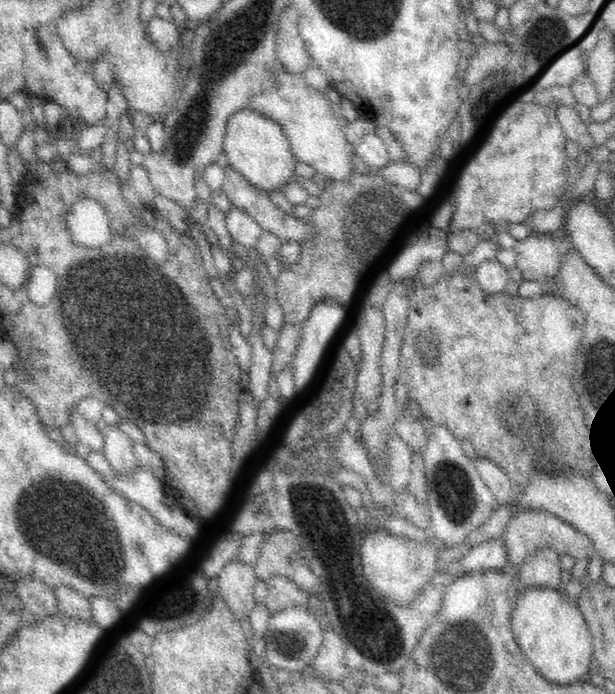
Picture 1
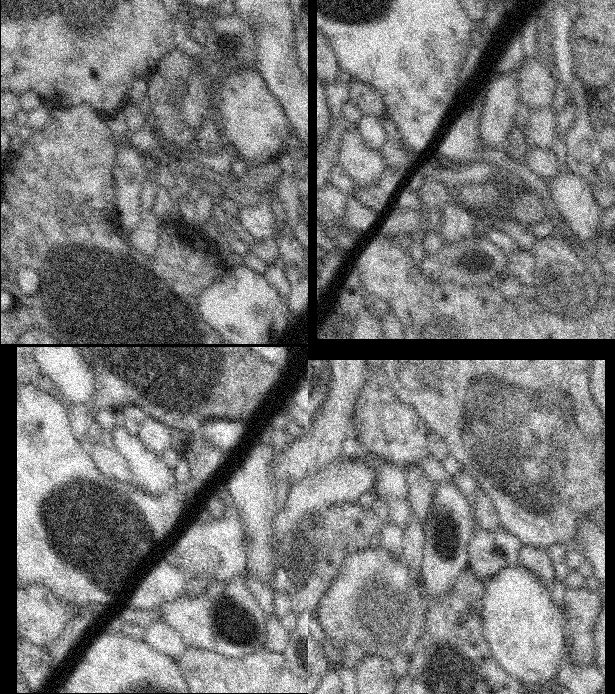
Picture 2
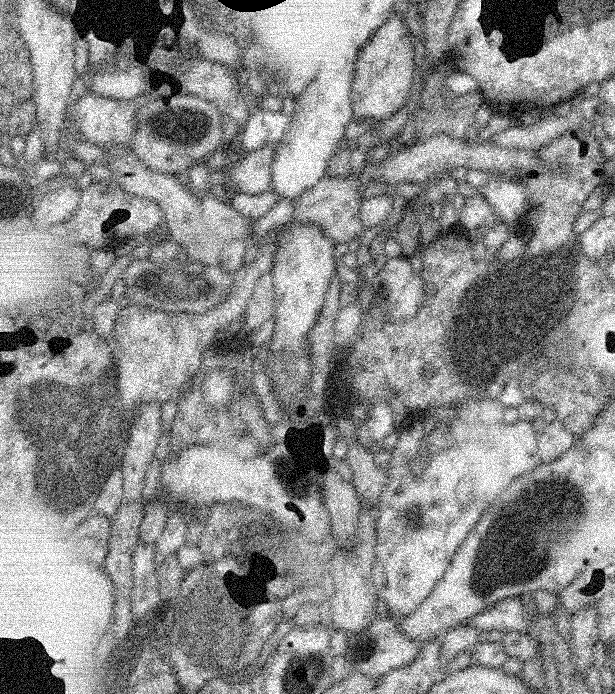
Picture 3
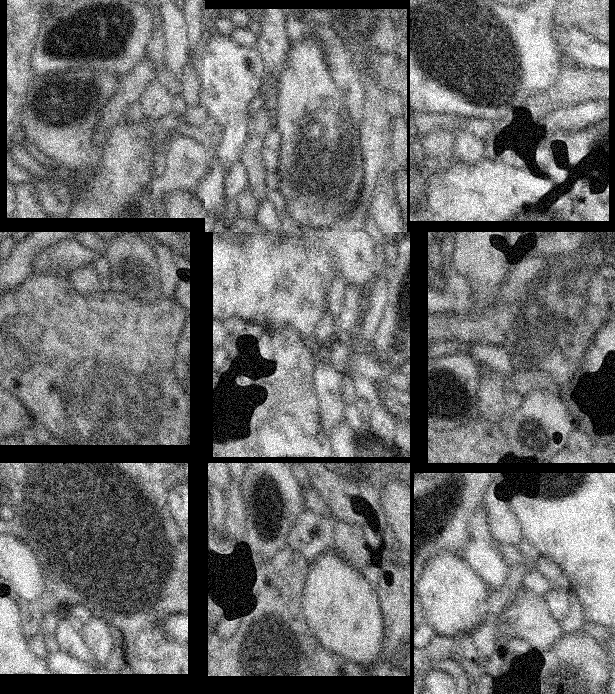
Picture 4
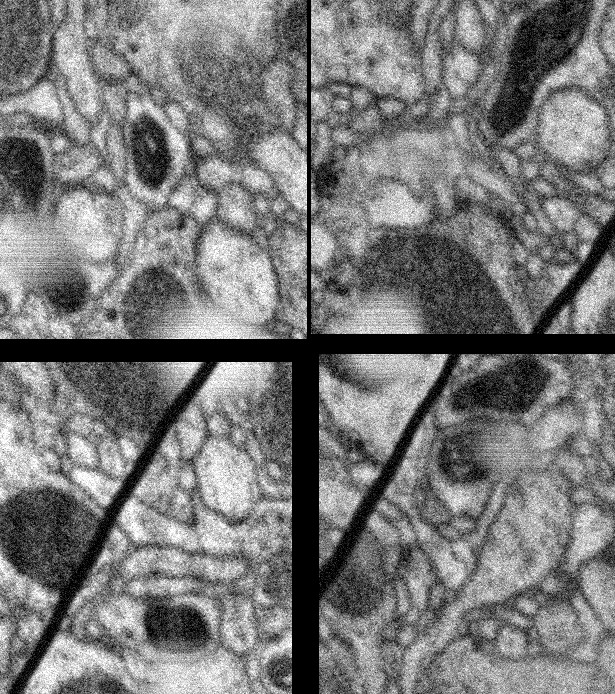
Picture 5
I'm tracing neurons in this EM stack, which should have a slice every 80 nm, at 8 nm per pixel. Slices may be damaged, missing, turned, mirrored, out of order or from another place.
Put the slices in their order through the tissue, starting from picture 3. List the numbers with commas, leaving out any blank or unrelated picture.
3, 2, 4, 5, 1

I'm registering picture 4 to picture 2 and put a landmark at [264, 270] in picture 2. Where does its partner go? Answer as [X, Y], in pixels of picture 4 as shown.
[236, 34]

